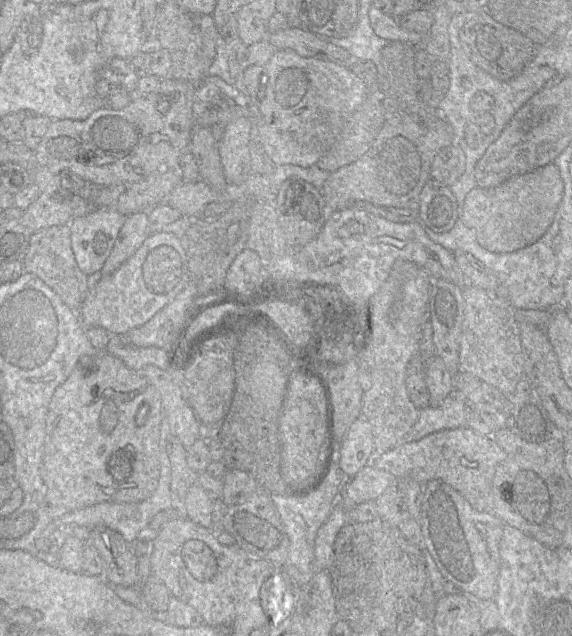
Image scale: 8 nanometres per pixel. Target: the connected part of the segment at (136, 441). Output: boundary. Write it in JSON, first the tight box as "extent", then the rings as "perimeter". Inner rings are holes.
{"extent":[40,326,163,512],"perimeter":[[[98,326],[86,327],[86,332],[96,354],[80,357],[71,374],[53,393],[46,418],[40,467],[46,486],[46,504],[51,509],[67,512],[101,502],[140,502],[153,494],[160,477],[163,408],[159,392],[143,375],[106,351],[112,334]],[[143,404],[148,404],[149,414],[144,424],[137,426],[135,415]]]}

